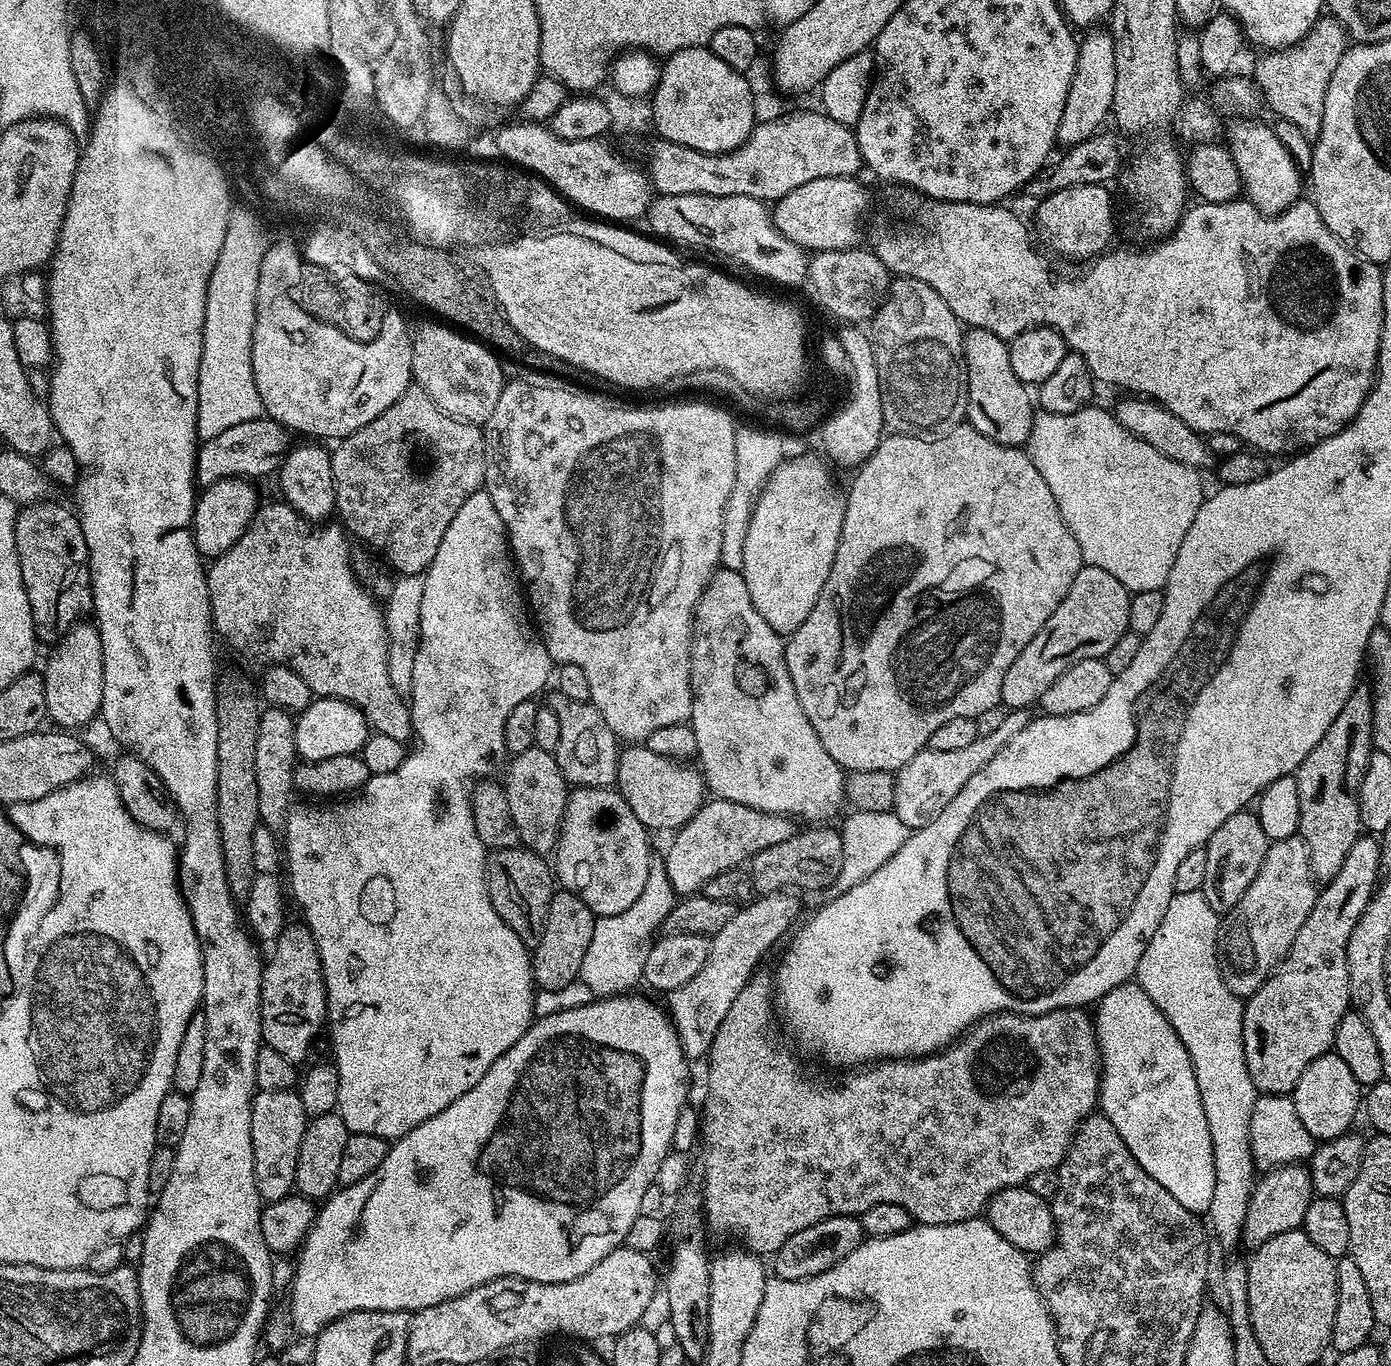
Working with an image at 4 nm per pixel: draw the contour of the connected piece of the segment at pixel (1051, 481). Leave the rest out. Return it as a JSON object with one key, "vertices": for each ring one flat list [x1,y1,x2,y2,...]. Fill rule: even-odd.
{"vertices":[[1095,406,1079,408,1070,414,1037,411,1032,417,1032,429,1028,435,1026,451,1032,457,1034,466,1038,466,1038,474,1042,474,1046,486,1050,486,1050,494,1054,494,1054,502,1058,502,1058,510,1070,530,1070,534,1074,534,1074,542,1078,542,1078,550,1082,554,1084,564,1098,566,1098,570,1106,570,1106,574,1118,578,1118,582,1122,582,1122,586,1126,586,1129,593,1163,589,1164,583,1170,578,1170,570,1174,570,1174,558,1178,558,1178,546,1182,546,1182,538,1186,538,1186,530,1190,530,1190,522,1194,522,1194,514,1198,514,1198,510,1206,498,1204,484,1200,481,1201,473,1160,453,1154,446,1150,446,1142,438,1136,437,1134,433,1124,429,1109,409,1107,412,1106,409,1095,408]]}

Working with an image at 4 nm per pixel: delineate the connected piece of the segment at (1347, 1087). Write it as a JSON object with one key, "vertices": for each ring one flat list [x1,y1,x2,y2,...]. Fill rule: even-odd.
{"vertices":[[1335,1050,1322,1054,1302,1070,1302,1078,1292,1087,1290,1093,1292,1108,1298,1110,1300,1124,1306,1126,1313,1141,1323,1142,1345,1135,1362,1108,1362,1086,1354,1078,1346,1062,1338,1058]]}

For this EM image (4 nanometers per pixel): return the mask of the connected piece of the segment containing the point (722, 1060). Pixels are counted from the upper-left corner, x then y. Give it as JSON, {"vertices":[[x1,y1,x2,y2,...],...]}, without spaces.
{"vertices":[[757,970,752,973,748,984,742,986,738,998,730,1002,730,1010,726,1010,726,1018,722,1018,722,1026,718,1026,718,1034,714,1034,712,1039,712,1050,706,1057,708,1063,708,1101,702,1107,702,1140,708,1143,704,1148,704,1198,702,1196,702,1216,706,1221,707,1227,712,1227,716,1232,732,1231,738,1239,741,1240,743,1247,749,1252,757,1254,774,1254,786,1242,786,1238,798,1234,798,1230,806,1230,806,1226,814,1226,814,1222,822,1222,831,1216,854,1216,859,1217,860,1213,870,1210,870,1206,878,1206,878,1202,894,1202,894,1206,902,1206,912,1215,913,1221,920,1226,947,1226,975,1220,988,1207,988,1201,993,1196,997,1196,1002,1190,1007,1188,1019,1188,1024,1186,1027,1179,1032,1174,1040,1170,1059,1169,1064,1161,1065,1154,1068,1153,1068,1147,1072,1145,1072,1137,1075,1136,1077,1128,1084,1123,1085,1116,1093,1115,1094,1109,1098,1104,1100,1095,1100,1054,1096,1051,1096,1033,1094,1031,1093,1021,1090,1019,1083,1007,1079,1008,1059,1008,1046,1014,1037,1016,1021,1016,1019,1012,998,1012,994,1016,986,1016,982,1020,977,1020,959,1040,948,1045,947,1048,932,1053,930,1056,919,1058,885,1058,879,1062,869,1063,867,1066,857,1067,855,1070,848,1070,841,1080,836,1080,831,1084,828,1080,811,1080,806,1073,800,1072,800,1064,776,1041,776,1032,772,1029,772,1016,774,1020,774,980,771,975,768,976,764,970]]}

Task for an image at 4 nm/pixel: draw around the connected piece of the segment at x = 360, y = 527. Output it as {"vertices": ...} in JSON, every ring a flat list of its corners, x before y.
{"vertices":[[418,386,409,387,408,391,394,402,374,422,362,426,356,432,343,437,331,449,332,469,334,470,334,486,336,491,336,512,342,521,343,527,347,529,353,537,357,536,360,540,365,540,372,548,384,552,384,556,397,568,397,573,405,576,419,576,427,572,428,567,434,562,434,554,438,554,438,546,442,542,442,534,446,534,446,529,450,526,454,514,458,514,462,502,470,498,470,494,481,491,484,488,484,475,486,474,486,446,484,445,484,429,478,424,467,424,464,420,456,420,452,416,447,416,440,407]]}

